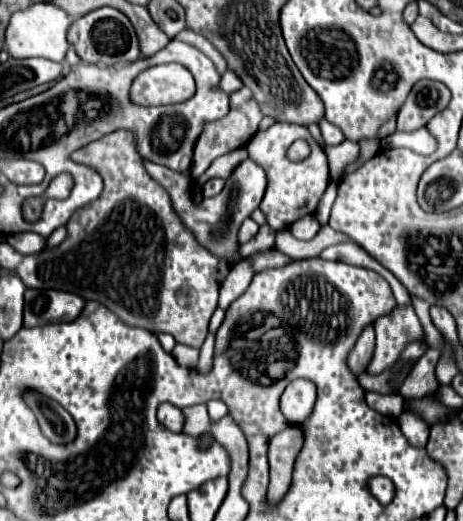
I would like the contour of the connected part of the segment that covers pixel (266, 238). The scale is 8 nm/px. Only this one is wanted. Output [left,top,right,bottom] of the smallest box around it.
[239,226,275,256]

